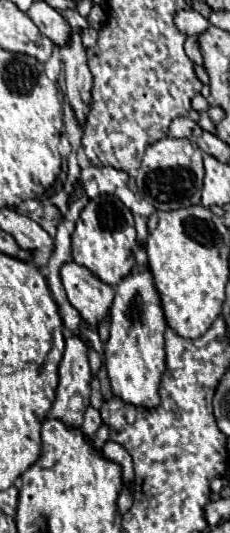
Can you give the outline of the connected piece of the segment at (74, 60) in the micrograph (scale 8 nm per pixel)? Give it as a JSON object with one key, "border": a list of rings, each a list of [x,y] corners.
{"border":[[[73,30],[73,42],[69,46],[59,46],[59,56],[65,66],[67,76],[67,98],[75,110],[77,120],[83,124],[85,116],[89,112],[89,100],[91,100],[91,72],[87,66],[87,50],[81,42],[79,30]]]}

